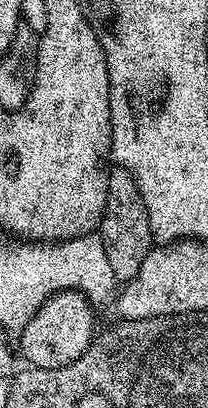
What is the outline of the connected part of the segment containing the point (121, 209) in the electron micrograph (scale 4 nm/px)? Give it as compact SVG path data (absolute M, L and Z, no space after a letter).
M116 167L109 172L108 194L98 233L103 240L106 259L110 259L110 267L117 282L133 281L146 259L148 250L153 248L154 238L148 222L148 208L144 206L138 183L128 169Z

